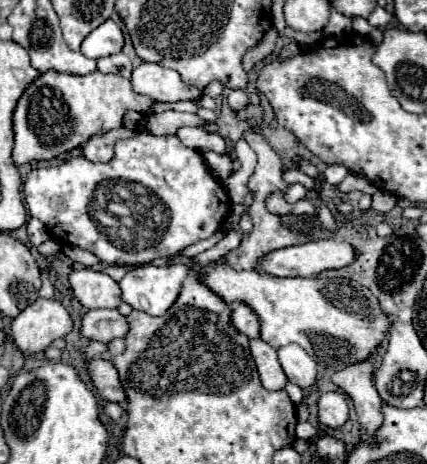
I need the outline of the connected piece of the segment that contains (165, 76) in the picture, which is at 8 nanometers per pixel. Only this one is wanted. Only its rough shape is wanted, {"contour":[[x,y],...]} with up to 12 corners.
{"contour":[[151,62],[131,86],[155,102],[197,100],[201,90],[175,70]]}

